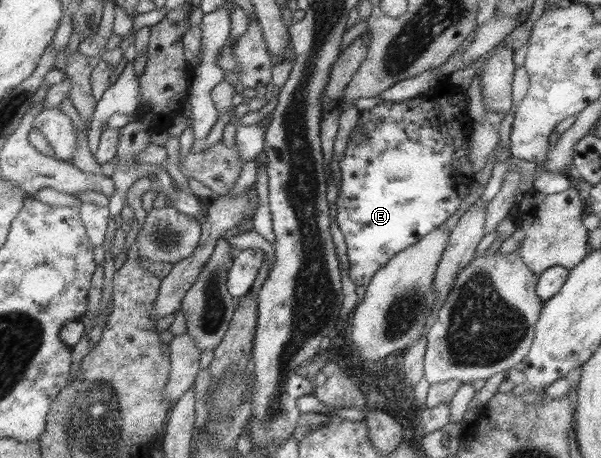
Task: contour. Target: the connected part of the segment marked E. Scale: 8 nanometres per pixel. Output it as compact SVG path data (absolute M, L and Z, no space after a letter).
M444 77L444 79L442 79L442 84L439 86L427 88L425 92L421 92L421 94L409 98L409 100L375 105L368 108L368 110L361 110L357 118L357 124L353 127L353 130L351 130L351 133L347 138L346 150L343 157L338 162L339 170L341 171L341 188L338 191L337 201L335 202L337 207L335 220L346 244L348 276L355 285L367 286L369 280L373 277L373 274L375 274L377 270L380 270L394 254L401 252L401 250L405 250L405 248L411 246L411 244L415 244L415 242L419 241L420 238L423 238L425 234L431 232L431 230L435 230L437 226L444 224L445 220L453 215L459 207L459 203L467 196L468 185L473 181L473 176L475 174L467 159L468 134L472 121L471 118L469 118L466 106L455 106L455 104L451 102L451 97L459 95L461 90L449 90L446 87L446 84L447 77Z

